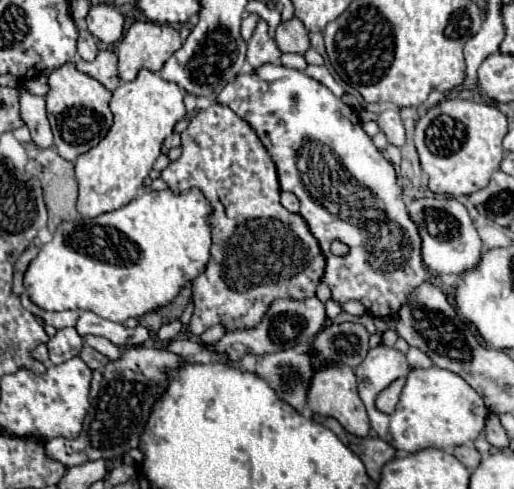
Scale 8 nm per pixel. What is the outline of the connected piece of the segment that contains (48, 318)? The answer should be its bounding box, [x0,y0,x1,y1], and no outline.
[20,293,78,329]

